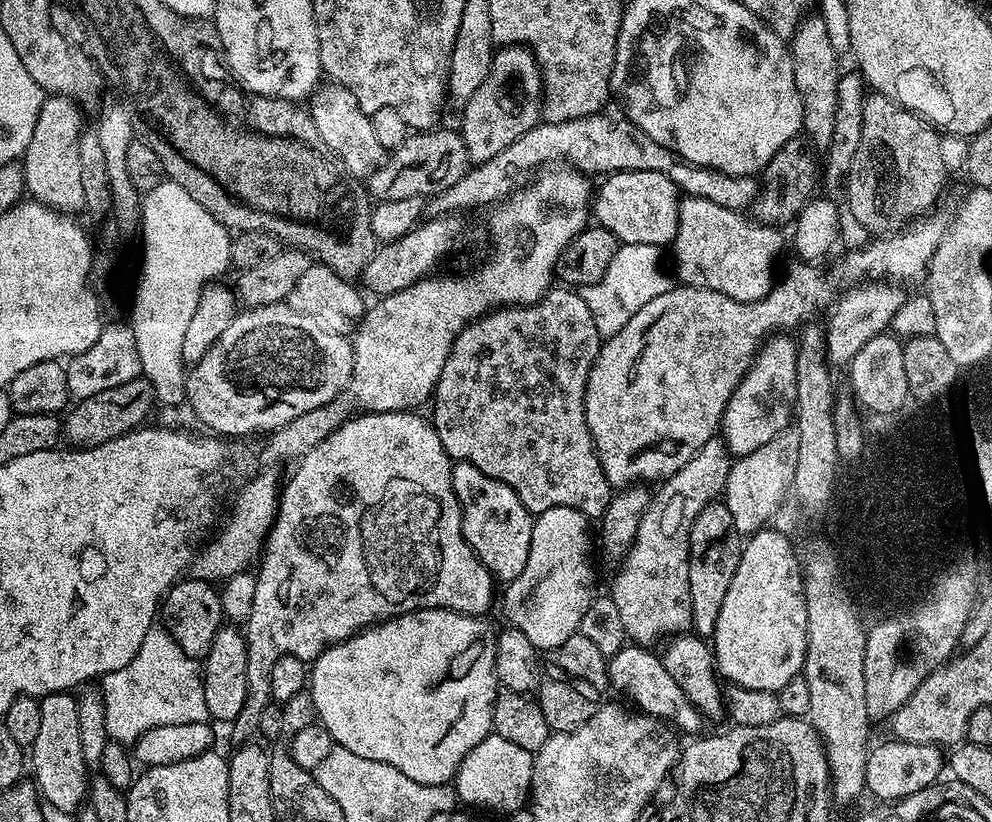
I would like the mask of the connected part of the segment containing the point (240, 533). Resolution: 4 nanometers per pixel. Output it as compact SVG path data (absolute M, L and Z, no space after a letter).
M272 470L260 472L253 480L248 480L240 488L236 501L232 504L232 513L220 533L215 533L216 541L207 543L193 556L190 576L193 580L223 582L234 574L247 572L259 561L268 538L268 532L276 520L276 509L280 507L281 481L276 481Z

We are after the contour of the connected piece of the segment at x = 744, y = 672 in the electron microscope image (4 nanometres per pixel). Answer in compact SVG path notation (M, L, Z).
M756 531L747 537L733 581L730 582L730 588L718 612L714 634L710 637L710 647L714 653L715 667L728 684L779 694L791 679L801 675L804 670L808 645L806 594L804 573L794 544L782 533L768 531Z

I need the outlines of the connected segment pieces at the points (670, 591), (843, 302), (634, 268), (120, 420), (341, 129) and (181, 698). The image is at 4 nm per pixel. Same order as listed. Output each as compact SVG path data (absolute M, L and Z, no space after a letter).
M713 438L686 466L663 481L649 499L634 542L617 567L621 568L610 589L614 606L618 606L618 615L622 617L624 635L633 645L652 646L655 640L663 641L692 628L688 557L692 524L703 508L723 493L733 461L723 440Z
M865 282L847 289L831 305L832 313L828 316L824 331L829 365L851 364L854 354L858 354L858 350L862 350L862 346L870 342L870 338L889 331L892 319L906 299L906 292L900 288L903 287L892 282Z
M621 244L606 274L602 274L602 278L598 278L598 282L594 282L589 288L583 289L584 301L586 306L590 306L590 315L594 317L594 326L598 326L600 337L607 338L618 334L618 330L622 330L622 326L626 326L626 322L630 322L630 318L634 318L634 314L638 314L638 310L646 306L646 302L658 298L658 294L668 292L670 281L664 273L664 256L666 260L665 249L659 244Z
M137 378L122 382L121 385L114 386L113 389L91 395L85 400L75 401L67 409L62 420L63 439L69 440L69 445L77 448L93 448L102 442L110 442L128 432L135 432L137 428L141 427L147 421L144 419L152 412L152 404L156 403L157 398L152 392L150 381Z
M329 83L327 87L321 87L318 95L311 101L313 104L312 108L310 107L310 115L318 134L321 135L322 142L326 142L326 146L330 146L333 154L343 162L349 176L367 178L386 159L386 150L378 146L378 138L374 138L371 115L361 110L354 102L354 94L350 94L350 90L333 83Z
M154 626L148 631L146 638L142 638L142 646L138 646L138 654L134 654L134 658L130 658L130 662L126 662L122 670L114 670L103 676L102 691L108 738L117 744L132 746L140 735L155 727L202 723L209 719L201 665L193 657L187 656L172 636L160 626Z

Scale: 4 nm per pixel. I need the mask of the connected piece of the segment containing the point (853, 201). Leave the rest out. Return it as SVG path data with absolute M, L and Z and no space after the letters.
M872 94L865 99L862 110L862 142L854 154L854 166L846 181L848 208L852 216L868 234L880 234L883 228L889 233L899 232L914 220L931 213L944 192L948 180L948 164L944 161L944 148L940 145L941 133L922 116L901 108L890 98Z

